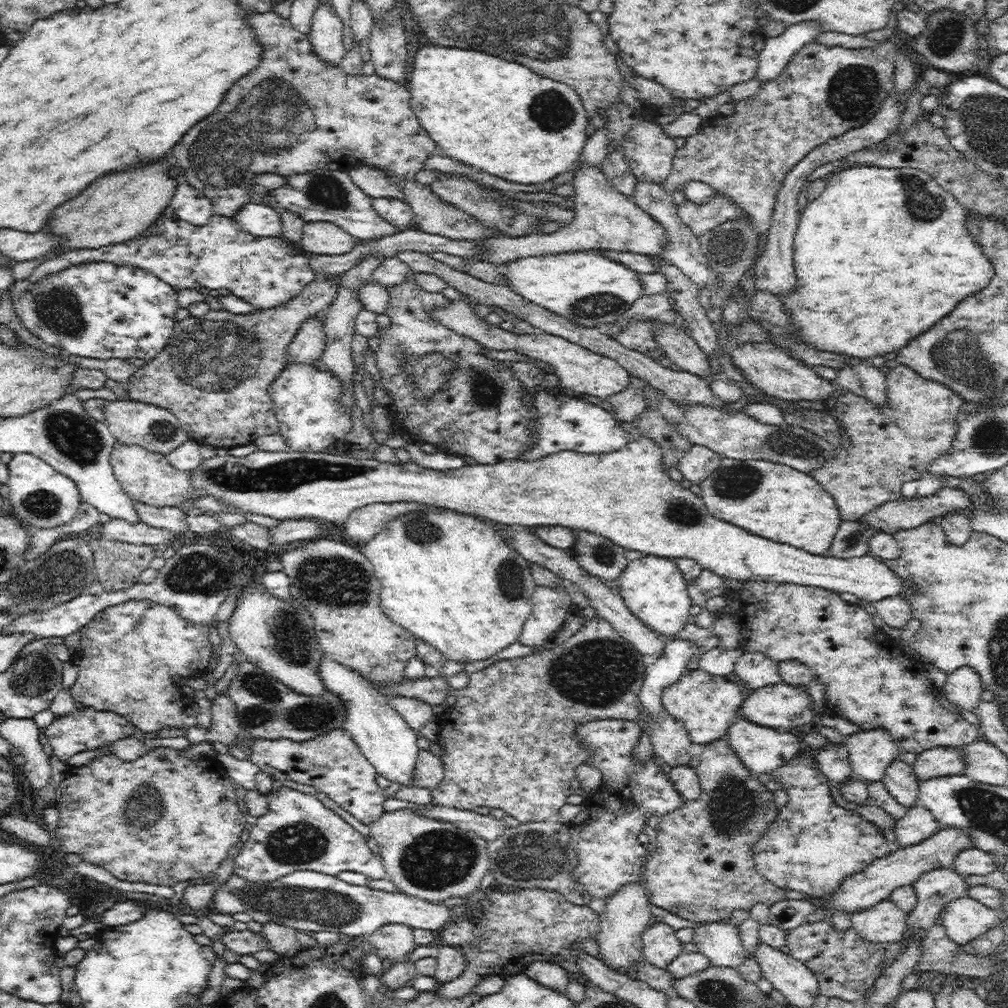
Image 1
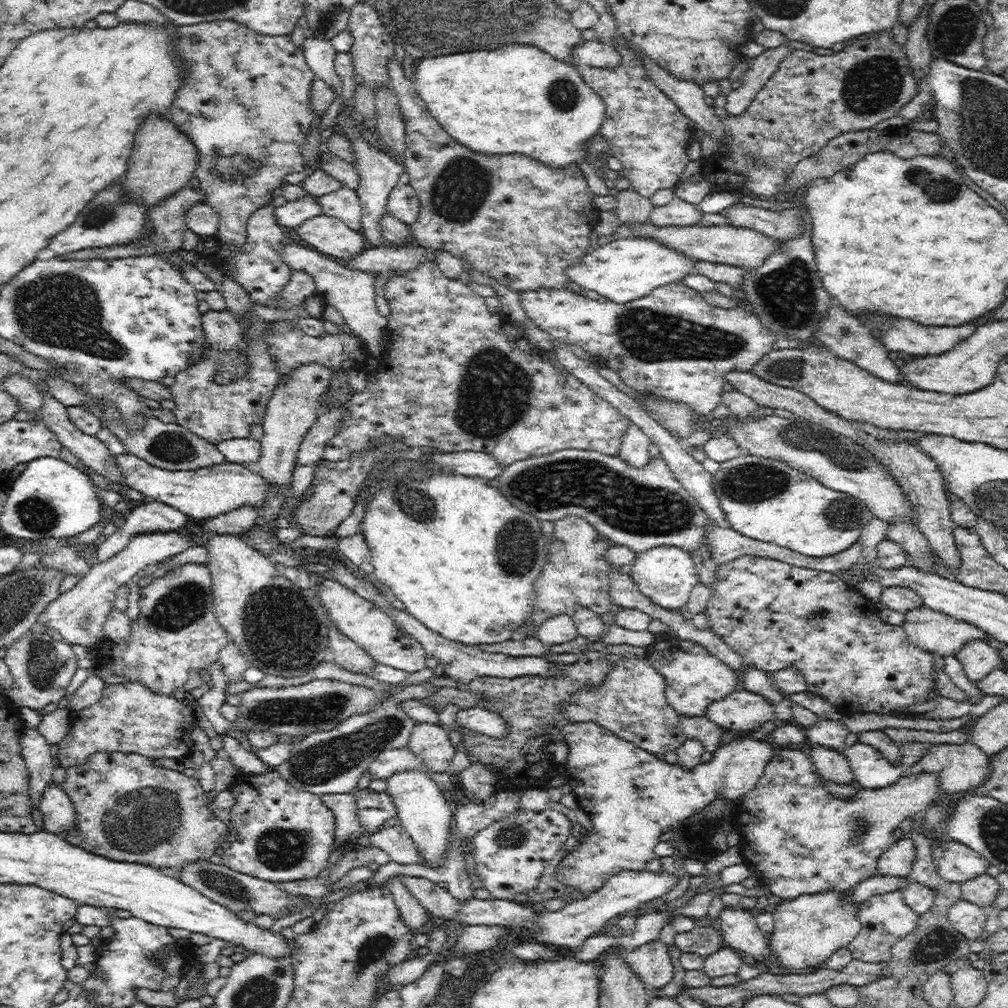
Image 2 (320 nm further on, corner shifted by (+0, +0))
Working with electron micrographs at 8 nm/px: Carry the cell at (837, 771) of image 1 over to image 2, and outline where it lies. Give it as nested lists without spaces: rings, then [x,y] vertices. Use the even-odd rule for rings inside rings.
[[[819,718],[805,732],[810,744],[818,744],[818,746],[828,747],[837,751],[846,749],[844,740],[846,740],[848,734],[850,734],[850,729],[840,719],[832,720],[827,718]]]

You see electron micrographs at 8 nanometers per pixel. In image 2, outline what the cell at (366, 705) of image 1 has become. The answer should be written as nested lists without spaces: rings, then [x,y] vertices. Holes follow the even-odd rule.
[[[402,770],[394,772],[390,778],[387,778],[386,792],[393,798],[397,808],[397,818],[414,841],[425,864],[430,868],[438,868],[440,858],[448,844],[450,830],[453,828],[452,809],[443,791],[435,781],[432,781],[428,773],[422,770]]]

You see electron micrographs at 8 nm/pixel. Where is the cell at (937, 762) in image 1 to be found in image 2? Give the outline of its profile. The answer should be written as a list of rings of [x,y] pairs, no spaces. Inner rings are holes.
[[[798,748],[781,749],[773,752],[756,786],[733,809],[730,824],[734,824],[733,828],[741,834],[738,846],[743,862],[772,895],[789,901],[818,892],[846,893],[862,880],[879,875],[877,862],[894,844],[893,831],[904,818],[918,818],[940,792],[938,778],[922,772],[900,776],[894,784],[884,788],[858,789],[854,796],[841,799],[826,790],[808,754]]]

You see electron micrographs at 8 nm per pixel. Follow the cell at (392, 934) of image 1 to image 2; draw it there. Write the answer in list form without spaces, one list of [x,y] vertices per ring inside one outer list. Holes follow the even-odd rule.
[[[388,878],[386,886],[391,891],[395,904],[398,906],[401,920],[409,928],[417,931],[427,924],[427,911],[420,905],[419,900],[410,893],[410,890],[404,886],[401,878]]]

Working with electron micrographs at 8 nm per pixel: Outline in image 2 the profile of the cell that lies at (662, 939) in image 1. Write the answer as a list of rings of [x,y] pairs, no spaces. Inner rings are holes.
[[[658,939],[625,954],[624,958],[650,992],[664,988],[675,973],[670,949]]]

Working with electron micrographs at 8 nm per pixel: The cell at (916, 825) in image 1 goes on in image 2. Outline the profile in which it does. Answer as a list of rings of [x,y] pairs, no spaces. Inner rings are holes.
[[[909,836],[902,837],[880,855],[877,871],[879,875],[907,878],[915,858],[916,851],[913,841]]]

